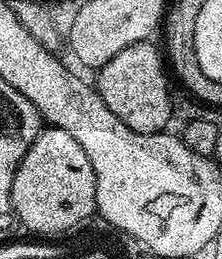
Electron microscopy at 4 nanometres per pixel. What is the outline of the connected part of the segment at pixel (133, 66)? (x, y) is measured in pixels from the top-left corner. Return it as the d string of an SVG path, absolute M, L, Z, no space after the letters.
M144 42L125 46L125 50L121 50L121 54L109 58L109 62L105 62L105 66L98 69L97 72L97 76L99 76L97 91L105 102L105 106L109 106L109 110L113 110L113 114L117 114L117 118L121 118L121 122L125 122L125 126L129 126L129 130L137 130L141 134L164 131L171 120L171 88L167 85L169 72L165 67L164 53L160 49L158 52L153 45L154 43Z

